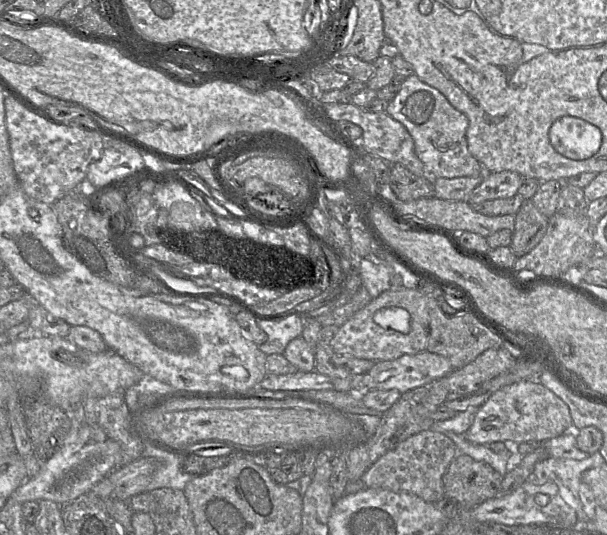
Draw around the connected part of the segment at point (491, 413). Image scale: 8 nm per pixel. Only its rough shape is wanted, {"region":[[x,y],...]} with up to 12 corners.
{"region":[[540,382],[495,391],[465,433],[478,445],[541,443],[573,425]]}

